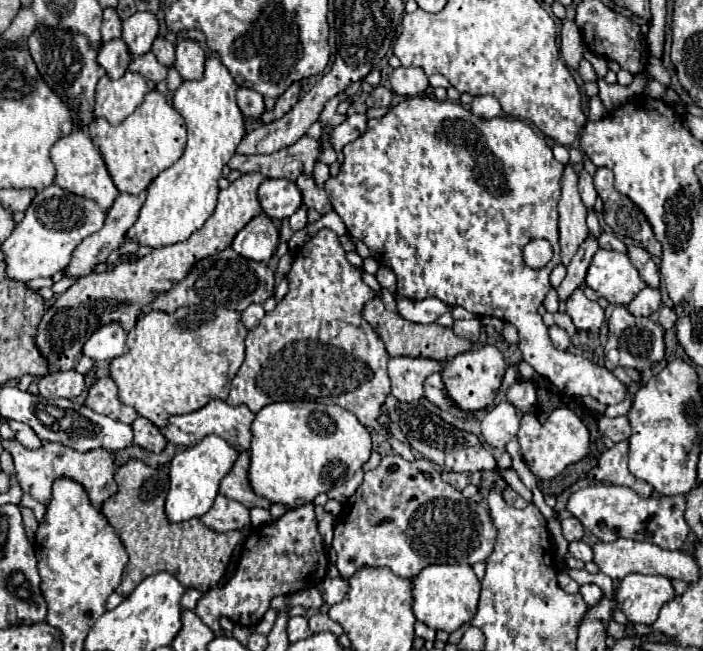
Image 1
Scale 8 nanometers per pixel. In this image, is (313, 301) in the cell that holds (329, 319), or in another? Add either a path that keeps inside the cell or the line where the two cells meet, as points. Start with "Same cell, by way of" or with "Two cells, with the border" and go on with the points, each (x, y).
Same cell, by way of (322, 309)

